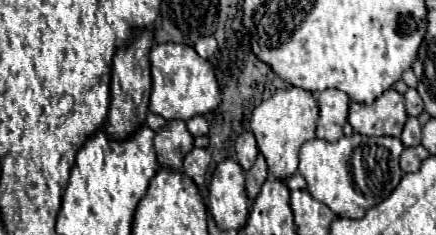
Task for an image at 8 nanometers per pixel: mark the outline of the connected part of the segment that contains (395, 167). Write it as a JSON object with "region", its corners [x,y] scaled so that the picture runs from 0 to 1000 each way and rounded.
{"region":[[[787,579],[773,604],[750,604],[718,587],[690,621],[686,647],[686,740],[704,774],[704,809],[713,834],[741,868],[750,868],[782,928],[833,928],[837,902],[865,868],[874,868],[915,783],[924,732],[915,715],[915,655],[924,638],[924,604],[897,579]]]}

